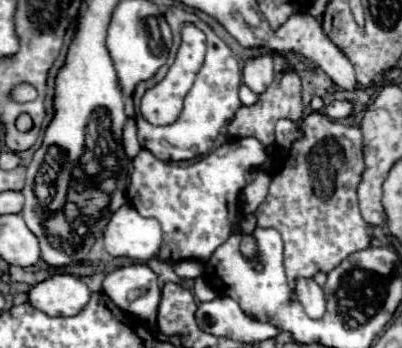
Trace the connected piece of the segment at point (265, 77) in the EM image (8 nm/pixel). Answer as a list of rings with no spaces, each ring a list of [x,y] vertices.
[[[258,56],[246,62],[244,66],[244,84],[256,92],[262,94],[268,84],[272,84],[274,80],[274,64],[270,56]]]

